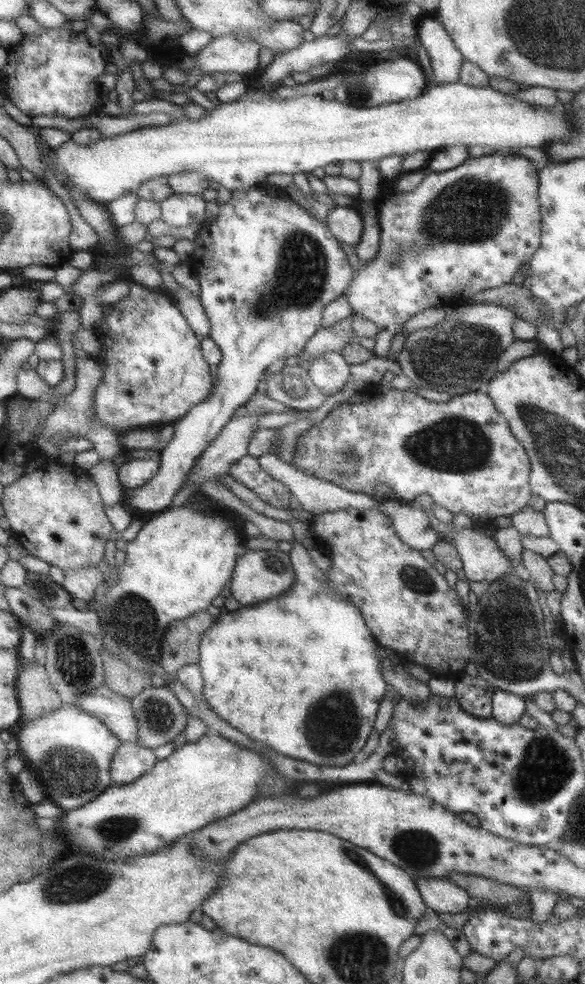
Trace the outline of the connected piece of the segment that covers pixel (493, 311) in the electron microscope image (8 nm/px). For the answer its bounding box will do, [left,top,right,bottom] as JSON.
[397,303,519,395]

